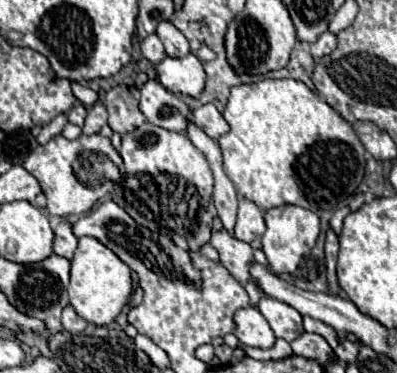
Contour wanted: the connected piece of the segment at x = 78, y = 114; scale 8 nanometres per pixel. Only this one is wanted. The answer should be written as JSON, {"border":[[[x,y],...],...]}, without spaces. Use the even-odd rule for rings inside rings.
{"border":[[[75,104],[71,110],[69,110],[69,114],[67,114],[67,118],[69,118],[69,122],[71,124],[77,124],[77,126],[83,126],[83,120],[85,120],[85,114],[87,114],[87,110],[85,110],[85,106],[83,104]]]}

